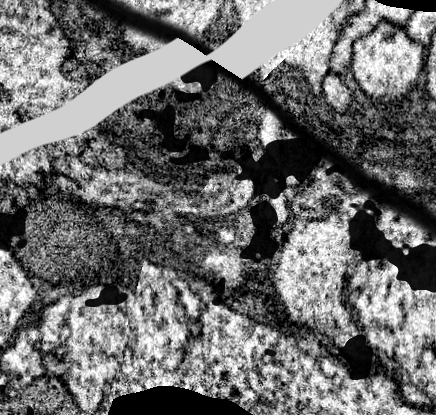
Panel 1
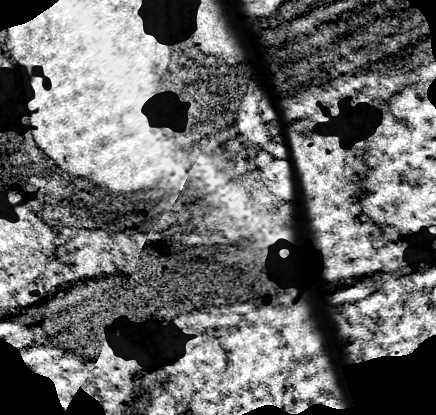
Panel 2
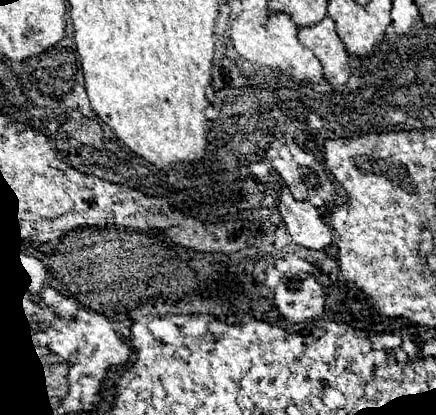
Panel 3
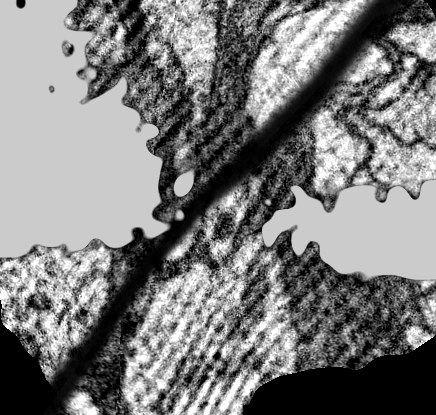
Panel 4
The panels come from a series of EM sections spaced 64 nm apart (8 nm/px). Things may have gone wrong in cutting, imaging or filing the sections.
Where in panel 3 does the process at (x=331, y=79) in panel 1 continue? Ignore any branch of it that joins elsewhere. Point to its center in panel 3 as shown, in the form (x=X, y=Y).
(x=322, y=38)

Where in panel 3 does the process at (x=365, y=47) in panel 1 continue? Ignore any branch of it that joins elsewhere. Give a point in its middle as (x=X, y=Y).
(x=360, y=26)

